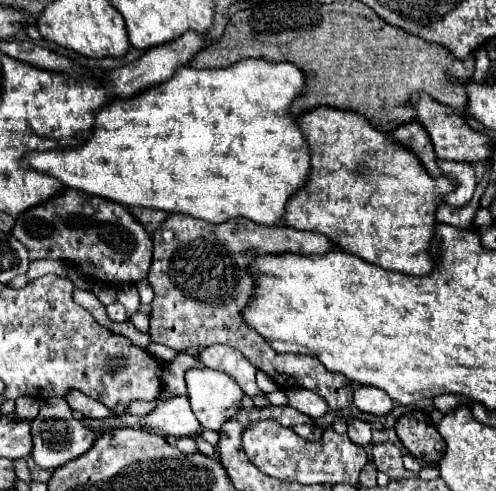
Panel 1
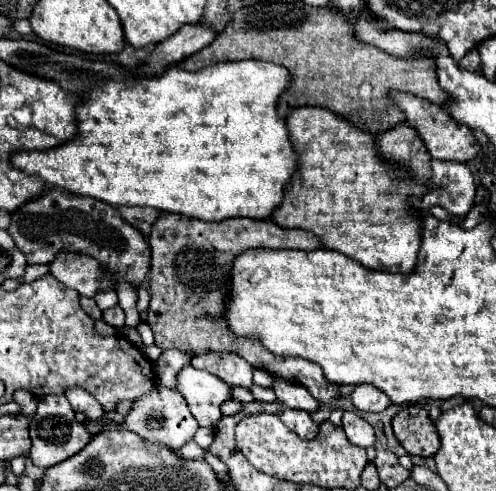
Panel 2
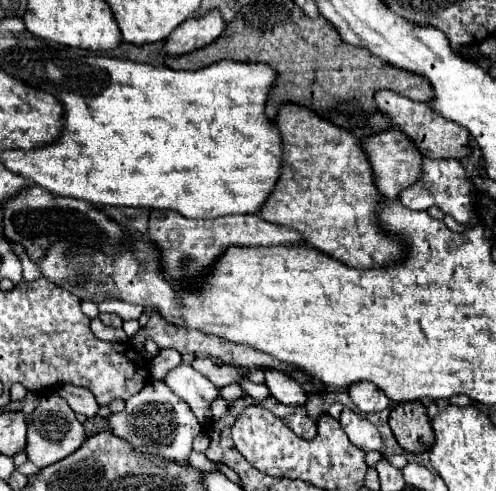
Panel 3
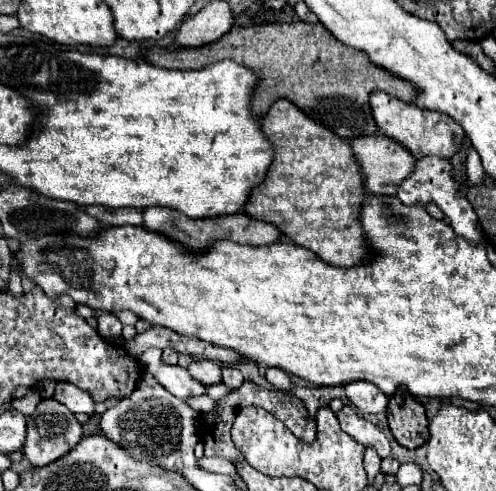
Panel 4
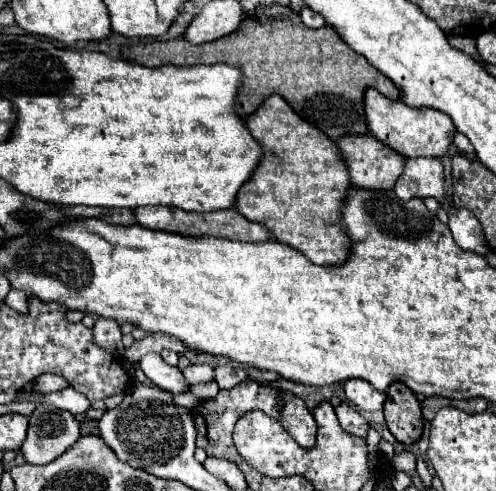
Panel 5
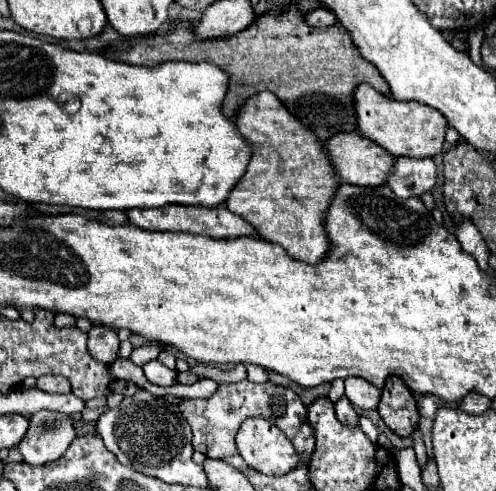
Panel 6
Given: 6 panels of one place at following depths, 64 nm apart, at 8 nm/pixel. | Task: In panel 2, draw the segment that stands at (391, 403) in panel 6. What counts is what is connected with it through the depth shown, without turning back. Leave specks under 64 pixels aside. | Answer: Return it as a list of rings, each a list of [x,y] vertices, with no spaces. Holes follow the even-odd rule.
[[[420,404],[402,408],[392,420],[394,434],[402,448],[414,456],[432,456],[440,448],[438,432]]]

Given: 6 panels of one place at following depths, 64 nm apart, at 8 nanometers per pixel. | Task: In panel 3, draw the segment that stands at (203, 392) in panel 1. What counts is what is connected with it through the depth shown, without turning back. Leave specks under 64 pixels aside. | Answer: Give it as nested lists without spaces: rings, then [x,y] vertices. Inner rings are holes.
[[[180,364],[178,368],[172,368],[164,376],[164,384],[196,412],[200,424],[206,424],[212,418],[208,406],[214,398],[218,398],[218,388],[202,374],[192,370],[192,366]]]

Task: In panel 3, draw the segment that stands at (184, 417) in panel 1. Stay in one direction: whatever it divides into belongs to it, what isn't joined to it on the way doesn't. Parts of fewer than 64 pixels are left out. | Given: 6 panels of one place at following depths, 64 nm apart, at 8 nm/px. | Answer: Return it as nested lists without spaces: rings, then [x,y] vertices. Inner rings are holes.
[[[148,378],[144,388],[126,400],[124,412],[112,412],[108,418],[110,432],[114,436],[120,436],[122,440],[128,440],[128,444],[146,456],[160,456],[168,462],[176,462],[180,466],[188,466],[188,442],[194,442],[194,438],[200,434],[202,426],[196,420],[194,412],[180,400],[170,388],[156,380]]]

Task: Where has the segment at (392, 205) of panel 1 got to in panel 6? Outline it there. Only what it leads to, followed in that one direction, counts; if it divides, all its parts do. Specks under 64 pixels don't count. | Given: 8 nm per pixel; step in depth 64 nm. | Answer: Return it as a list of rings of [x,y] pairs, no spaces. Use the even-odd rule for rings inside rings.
[[[272,92],[250,96],[238,110],[234,124],[252,148],[252,158],[224,206],[254,226],[256,236],[280,244],[288,256],[316,264],[328,252],[322,228],[324,208],[340,184],[318,138],[308,132]]]

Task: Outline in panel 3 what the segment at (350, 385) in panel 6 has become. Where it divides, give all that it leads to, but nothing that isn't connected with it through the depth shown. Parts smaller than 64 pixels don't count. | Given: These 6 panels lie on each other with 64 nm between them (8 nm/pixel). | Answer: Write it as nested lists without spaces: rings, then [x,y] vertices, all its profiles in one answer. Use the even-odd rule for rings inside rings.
[[[372,382],[352,384],[348,388],[348,396],[358,406],[358,410],[364,414],[374,414],[374,412],[380,412],[380,410],[390,406],[388,396],[380,388],[376,388]]]

